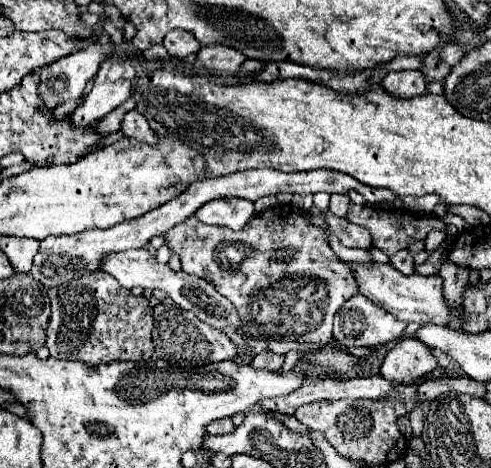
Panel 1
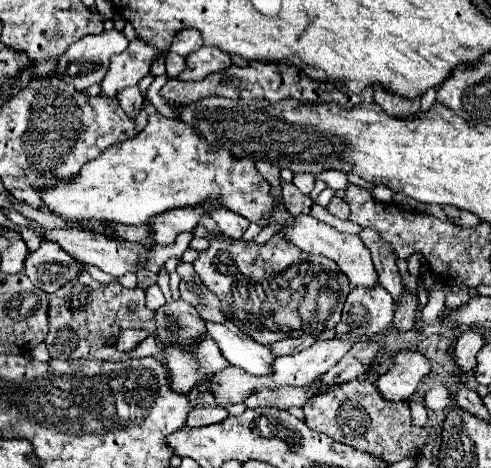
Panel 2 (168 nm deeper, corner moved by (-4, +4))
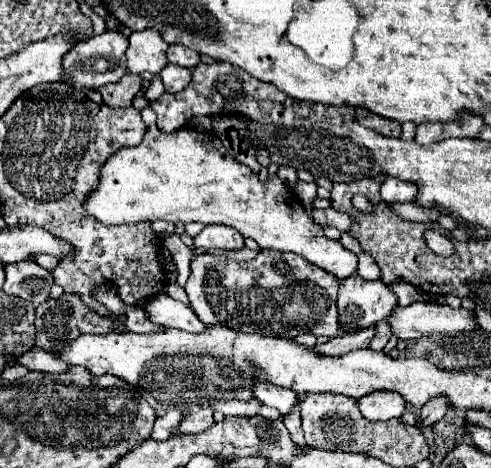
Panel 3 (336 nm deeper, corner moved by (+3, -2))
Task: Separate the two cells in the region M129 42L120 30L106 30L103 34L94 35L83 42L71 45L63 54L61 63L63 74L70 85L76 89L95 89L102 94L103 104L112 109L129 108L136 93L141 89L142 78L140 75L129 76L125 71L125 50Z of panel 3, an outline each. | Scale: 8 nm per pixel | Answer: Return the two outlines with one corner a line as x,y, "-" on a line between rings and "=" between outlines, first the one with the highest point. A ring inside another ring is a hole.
106,30
103,34
94,35
83,42
71,45
71,48
63,54
61,63
63,74
70,85
76,89
98,89
101,86
116,83
123,79
125,71
125,50
129,42
120,30
=
125,74
120,81
101,86
96,90
102,94
103,104
112,109
124,109
132,104
136,93
141,89
142,81
140,75

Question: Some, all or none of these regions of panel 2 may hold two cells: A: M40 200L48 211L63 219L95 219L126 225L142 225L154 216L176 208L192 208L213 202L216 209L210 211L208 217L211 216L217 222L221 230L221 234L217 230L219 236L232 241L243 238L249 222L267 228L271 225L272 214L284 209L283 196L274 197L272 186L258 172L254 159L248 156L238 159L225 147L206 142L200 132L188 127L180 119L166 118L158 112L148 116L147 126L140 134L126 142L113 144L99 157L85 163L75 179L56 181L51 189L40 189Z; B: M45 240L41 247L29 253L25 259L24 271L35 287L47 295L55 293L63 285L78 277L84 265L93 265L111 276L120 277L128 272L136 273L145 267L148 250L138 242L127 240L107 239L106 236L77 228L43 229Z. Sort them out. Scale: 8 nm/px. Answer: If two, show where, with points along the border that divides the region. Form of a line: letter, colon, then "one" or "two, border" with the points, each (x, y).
A: two, border (216, 207), (226, 207), (231, 211), (239, 213), (249, 221)
B: two, border (45, 240), (54, 241), (83, 265)

